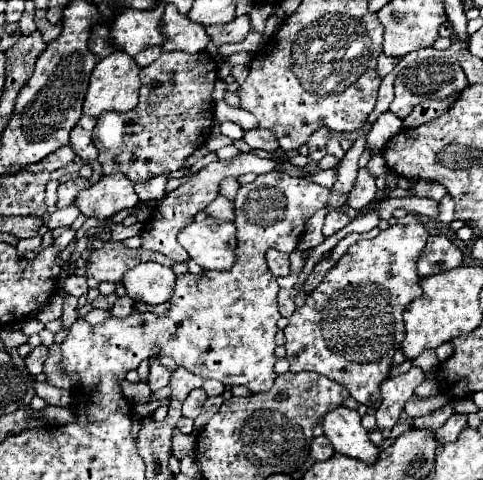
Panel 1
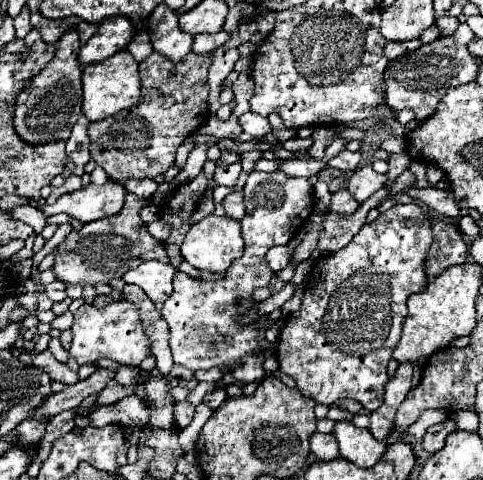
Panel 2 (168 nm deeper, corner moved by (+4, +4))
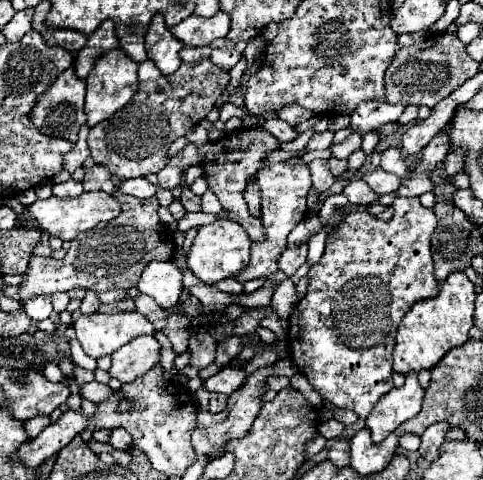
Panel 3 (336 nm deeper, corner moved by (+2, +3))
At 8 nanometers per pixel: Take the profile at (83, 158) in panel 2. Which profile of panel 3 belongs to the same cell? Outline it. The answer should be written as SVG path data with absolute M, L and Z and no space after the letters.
M82 126L78 132L78 142L74 144L74 148L64 156L64 170L68 170L70 174L82 166L82 162L90 156L88 144L86 144L86 136L88 136L88 126Z

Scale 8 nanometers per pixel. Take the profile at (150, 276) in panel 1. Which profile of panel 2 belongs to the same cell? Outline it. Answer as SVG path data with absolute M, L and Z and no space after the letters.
M146 261L146 263L140 263L136 269L126 271L122 279L126 283L134 283L140 289L144 289L144 293L154 303L162 303L172 293L172 275L174 273L176 273L176 269L172 265L166 265L160 261Z

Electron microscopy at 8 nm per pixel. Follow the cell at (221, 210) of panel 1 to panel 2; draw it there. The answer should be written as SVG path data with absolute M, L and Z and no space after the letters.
M232 191L230 195L226 195L224 201L222 201L222 207L224 207L224 211L226 211L228 217L242 219L242 217L244 217L244 201L242 201L242 193L240 193L240 191Z

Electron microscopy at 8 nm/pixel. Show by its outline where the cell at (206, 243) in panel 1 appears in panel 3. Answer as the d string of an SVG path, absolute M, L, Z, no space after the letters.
M218 218L216 222L202 226L194 238L194 244L188 252L188 268L206 284L216 284L224 278L234 278L240 270L248 266L250 260L250 238L244 228L232 220Z

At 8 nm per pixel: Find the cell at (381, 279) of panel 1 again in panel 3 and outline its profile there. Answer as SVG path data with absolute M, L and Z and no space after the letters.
M398 196L390 220L378 220L368 212L350 212L342 224L328 234L322 258L312 264L308 272L308 292L290 316L288 346L298 372L304 374L312 388L336 408L348 408L360 418L366 418L376 402L394 388L392 350L398 324L412 304L434 298L440 292L430 252L430 236L436 224L438 218L432 208L424 208L420 198Z

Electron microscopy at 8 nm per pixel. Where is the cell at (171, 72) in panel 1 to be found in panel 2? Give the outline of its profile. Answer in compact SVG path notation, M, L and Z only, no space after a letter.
M152 53L140 63L142 99L128 111L120 111L104 121L94 121L88 127L90 155L106 171L112 181L154 179L174 163L174 153L180 143L196 133L208 117L208 67L212 55L188 53L182 61L172 63L162 53Z

